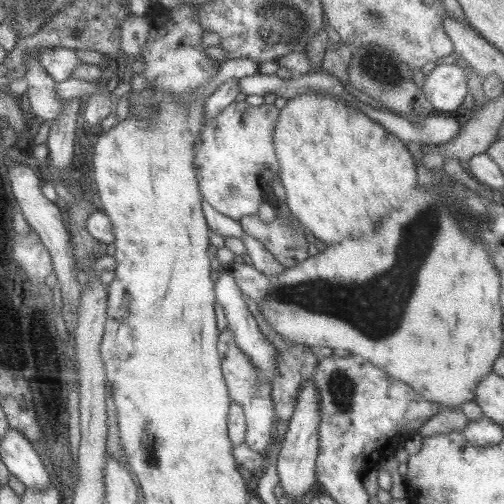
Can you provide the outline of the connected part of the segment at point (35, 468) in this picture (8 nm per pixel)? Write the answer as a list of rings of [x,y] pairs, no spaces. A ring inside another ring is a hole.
[[[11,429],[3,437],[2,461],[26,487],[47,489],[52,484],[52,477],[35,447],[25,433]]]

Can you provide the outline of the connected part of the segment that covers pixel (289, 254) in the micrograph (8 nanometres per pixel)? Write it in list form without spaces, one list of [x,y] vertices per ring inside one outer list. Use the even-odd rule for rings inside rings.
[[[255,214],[242,216],[238,221],[243,232],[261,242],[285,269],[298,265],[308,257],[308,242],[303,235],[305,228],[295,218],[283,221],[281,217],[275,217],[265,223]]]

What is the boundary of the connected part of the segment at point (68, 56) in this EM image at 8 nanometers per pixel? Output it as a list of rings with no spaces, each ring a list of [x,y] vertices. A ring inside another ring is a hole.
[[[47,48],[45,53],[41,53],[40,61],[45,71],[59,83],[67,81],[79,66],[80,61],[77,55],[77,51],[72,48]]]

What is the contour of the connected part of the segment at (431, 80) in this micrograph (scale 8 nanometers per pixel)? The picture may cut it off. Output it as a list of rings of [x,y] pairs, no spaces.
[[[455,64],[435,65],[425,76],[425,98],[440,114],[455,113],[468,92],[464,71]]]

